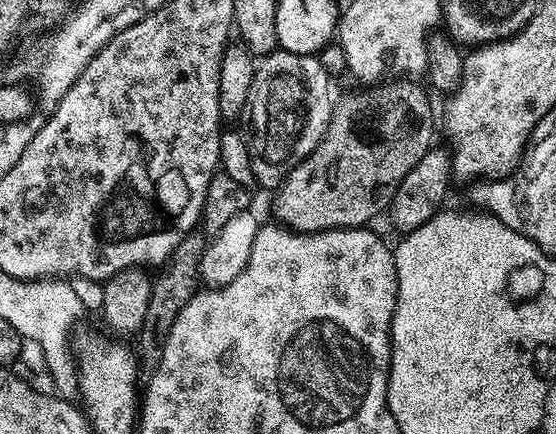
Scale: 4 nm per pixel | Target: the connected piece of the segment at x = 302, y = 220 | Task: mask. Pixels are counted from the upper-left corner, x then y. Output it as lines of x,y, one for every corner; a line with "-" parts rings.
397,83
393,87
393,92
389,96
369,95
366,99
353,99
346,107
338,106
333,112
333,119
329,123
329,128
325,136
319,141
319,145
313,152
305,158
291,173
281,180
276,188
277,196
273,199
273,211
277,214
276,222
282,227
289,228
294,233
308,233
311,231
335,231
347,227
364,228
377,214
384,212
389,204
393,202
397,187
411,173
411,169
422,159
431,149
433,139
433,107
429,104
429,99
425,96
425,91
421,87
408,87
405,83

